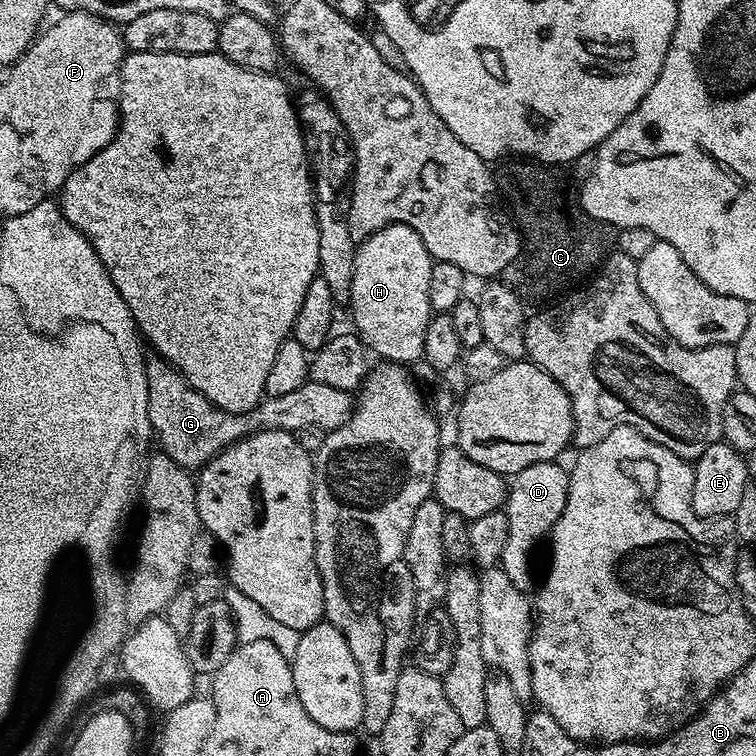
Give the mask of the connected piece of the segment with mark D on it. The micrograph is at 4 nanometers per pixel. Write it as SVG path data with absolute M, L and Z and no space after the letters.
M547 460L534 466L526 466L511 477L506 513L509 520L509 534L502 550L498 564L504 569L507 577L514 582L518 590L525 594L537 587L536 555L540 552L540 543L549 539L552 527L558 522L568 497L569 469L560 462Z

